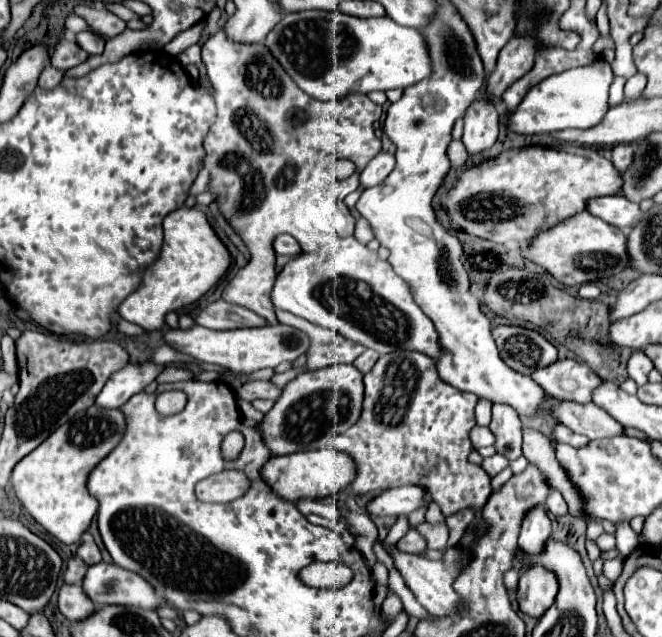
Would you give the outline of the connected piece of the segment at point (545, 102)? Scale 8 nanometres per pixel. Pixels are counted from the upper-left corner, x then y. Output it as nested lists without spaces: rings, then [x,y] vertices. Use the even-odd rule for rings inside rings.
[[[597,61],[595,65],[577,67],[551,75],[529,89],[519,107],[509,115],[507,129],[519,135],[541,135],[555,133],[563,129],[589,129],[595,127],[607,113],[607,95],[613,83],[613,71],[607,61]]]

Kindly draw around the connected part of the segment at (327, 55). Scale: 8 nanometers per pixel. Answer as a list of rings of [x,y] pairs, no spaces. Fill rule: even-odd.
[[[333,11],[287,13],[265,37],[265,45],[299,89],[319,101],[333,101],[349,93],[405,89],[431,75],[423,33],[397,25],[391,17],[359,19]]]

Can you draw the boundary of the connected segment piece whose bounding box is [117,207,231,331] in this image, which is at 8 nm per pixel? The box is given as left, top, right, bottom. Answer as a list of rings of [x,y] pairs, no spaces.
[[[181,207],[169,213],[163,221],[165,239],[161,257],[147,267],[143,285],[131,293],[121,305],[119,315],[125,321],[141,325],[145,331],[157,331],[165,323],[169,311],[177,311],[195,303],[225,275],[231,265],[231,253],[217,237],[215,229],[207,221],[207,215],[195,207]]]

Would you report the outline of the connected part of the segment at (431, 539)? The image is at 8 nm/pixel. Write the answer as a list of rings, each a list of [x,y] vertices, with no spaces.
[[[421,523],[417,527],[417,531],[427,539],[429,549],[437,549],[437,551],[445,551],[447,549],[447,539],[449,539],[449,531],[447,525],[429,525],[429,523]]]

